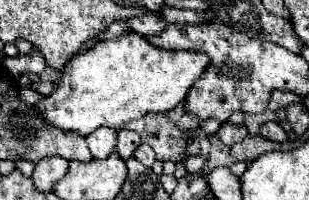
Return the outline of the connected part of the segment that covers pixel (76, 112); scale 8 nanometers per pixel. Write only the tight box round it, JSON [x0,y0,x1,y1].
[36,33,208,137]

